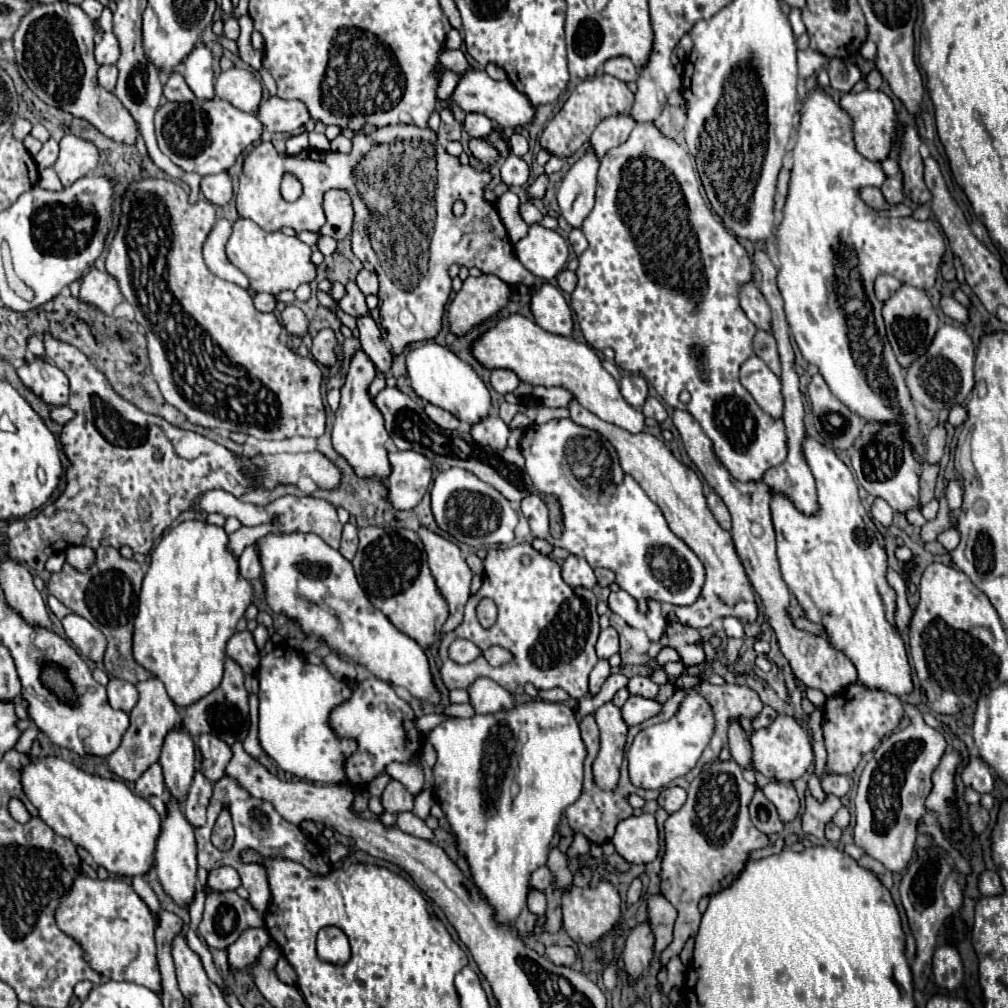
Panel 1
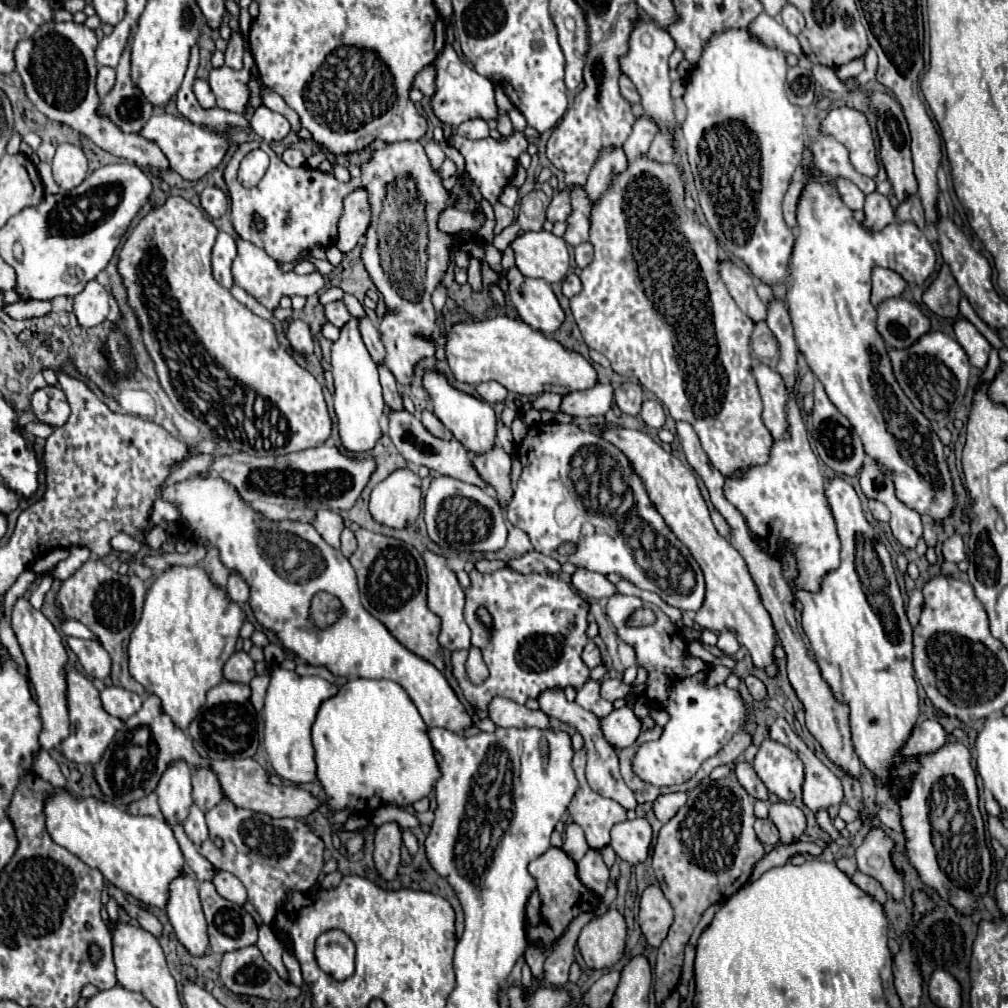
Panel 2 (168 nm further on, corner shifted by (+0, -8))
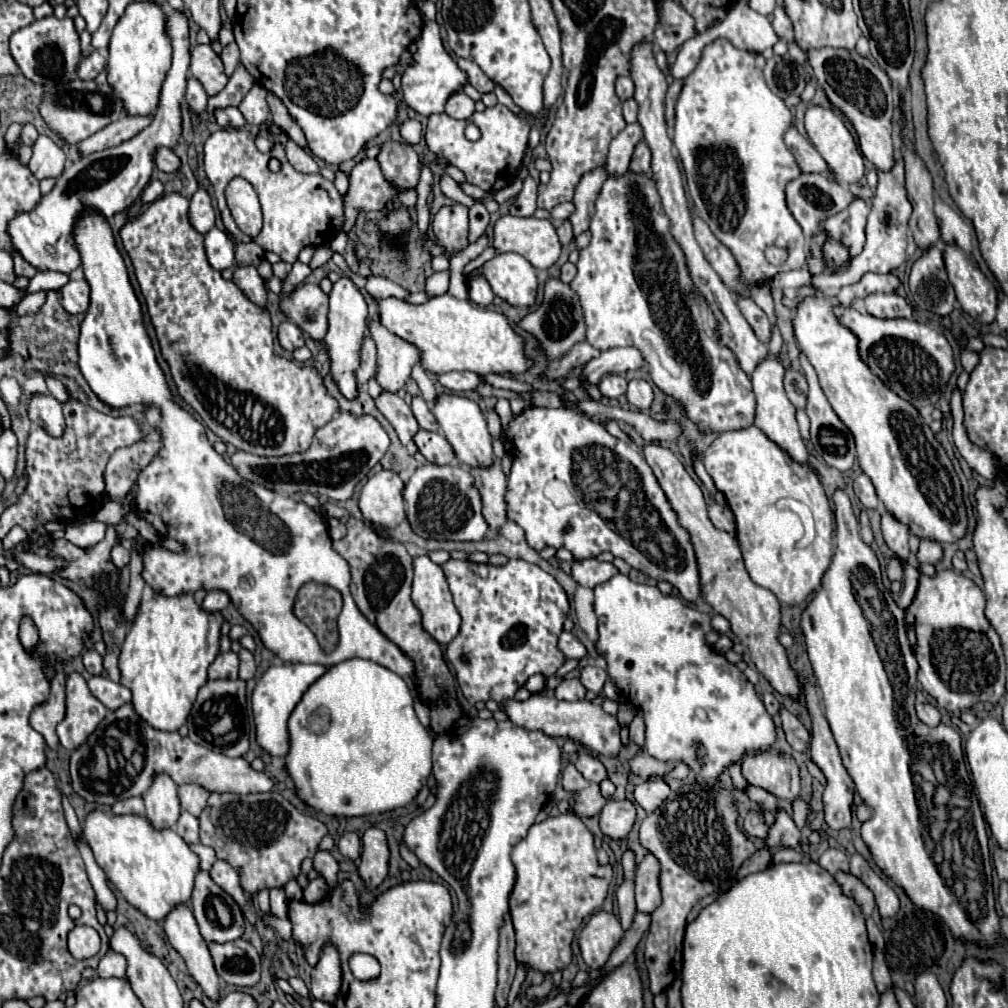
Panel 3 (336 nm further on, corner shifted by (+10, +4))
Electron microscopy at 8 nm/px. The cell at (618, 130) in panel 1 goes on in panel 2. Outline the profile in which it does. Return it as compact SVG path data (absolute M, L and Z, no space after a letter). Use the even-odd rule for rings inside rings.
M614 148L614 150L602 150L598 162L594 164L588 182L584 186L586 196L590 200L590 204L594 204L600 194L604 194L604 190L608 190L608 182L612 182L612 178L620 172L626 170L626 154L622 148Z

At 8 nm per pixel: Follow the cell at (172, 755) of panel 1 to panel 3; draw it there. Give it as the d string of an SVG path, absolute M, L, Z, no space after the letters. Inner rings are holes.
M158 774L144 794L144 804L146 818L150 818L152 826L174 828L180 816L178 784L168 774Z

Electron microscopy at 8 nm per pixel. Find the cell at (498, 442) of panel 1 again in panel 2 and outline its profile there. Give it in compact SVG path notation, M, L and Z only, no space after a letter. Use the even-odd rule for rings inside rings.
M494 446L490 452L474 456L474 466L480 478L484 478L484 482L496 492L496 500L500 502L500 506L508 504L514 496L514 488L510 482L510 456L500 446Z

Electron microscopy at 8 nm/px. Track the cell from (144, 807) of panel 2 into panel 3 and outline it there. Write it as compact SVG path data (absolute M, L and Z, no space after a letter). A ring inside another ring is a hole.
M132 796L126 800L118 800L112 810L116 814L144 814L144 800L142 796Z

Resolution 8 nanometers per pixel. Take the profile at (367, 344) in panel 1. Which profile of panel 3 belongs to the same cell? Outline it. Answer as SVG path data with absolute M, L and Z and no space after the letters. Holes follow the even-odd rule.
M382 392L376 398L376 406L384 414L384 418L394 426L400 442L408 448L408 452L416 454L418 448L414 446L412 436L418 432L418 422L414 418L410 406L402 398L392 394L392 392Z

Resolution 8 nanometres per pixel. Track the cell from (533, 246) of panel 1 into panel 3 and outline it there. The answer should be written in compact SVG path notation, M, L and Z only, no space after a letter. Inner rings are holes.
M500 216L494 224L494 244L496 254L502 252L516 252L524 256L536 270L550 268L560 258L560 240L556 234L556 228L550 224L550 220L538 220L534 216L530 218L516 218L516 216Z

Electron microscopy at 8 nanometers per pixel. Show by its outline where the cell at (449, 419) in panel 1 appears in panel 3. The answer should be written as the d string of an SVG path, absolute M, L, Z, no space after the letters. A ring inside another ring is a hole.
M414 396L414 398L412 398L412 412L414 412L420 428L432 430L432 432L438 430L438 422L436 422L436 418L432 416L432 412L430 412L428 404L424 402L424 398L420 398L420 396Z

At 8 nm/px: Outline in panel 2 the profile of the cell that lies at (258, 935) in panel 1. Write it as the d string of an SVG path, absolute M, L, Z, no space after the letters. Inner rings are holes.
M248 946L248 948L240 948L224 954L220 964L220 980L230 992L238 996L258 996L264 1000L289 1000L296 999L300 995L300 988L284 982L276 974L276 970L264 960L262 952L256 946Z

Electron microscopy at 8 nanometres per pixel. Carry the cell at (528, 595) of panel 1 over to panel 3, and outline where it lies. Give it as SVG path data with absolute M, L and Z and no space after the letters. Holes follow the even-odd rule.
M448 560L442 570L446 580L450 578L454 606L462 616L462 628L458 636L446 646L446 658L454 666L456 682L470 704L486 700L504 702L514 698L516 690L522 688L532 674L554 676L556 670L566 662L566 656L558 650L558 636L562 634L564 620L568 618L570 602L554 576L526 560L508 560L504 566L474 564L470 560ZM462 654L468 656L468 664L460 660Z

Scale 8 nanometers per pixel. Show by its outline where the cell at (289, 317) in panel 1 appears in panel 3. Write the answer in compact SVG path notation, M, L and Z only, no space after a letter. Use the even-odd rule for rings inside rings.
M286 320L286 322L280 324L280 328L278 328L278 340L280 340L282 348L288 350L288 352L292 352L294 348L304 346L302 330L294 322L290 322L290 320Z

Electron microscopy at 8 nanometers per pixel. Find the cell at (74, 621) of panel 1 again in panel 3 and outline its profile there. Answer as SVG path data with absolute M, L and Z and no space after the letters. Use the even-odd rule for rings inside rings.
M94 648L86 650L84 656L82 656L82 660L84 660L84 666L86 666L86 670L90 674L102 674L104 672L104 668L102 668L102 656Z

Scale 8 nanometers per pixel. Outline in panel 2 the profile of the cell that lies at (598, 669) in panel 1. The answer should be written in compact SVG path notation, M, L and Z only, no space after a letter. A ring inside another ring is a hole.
M588 680L576 694L576 704L580 704L582 708L590 710L596 716L606 716L608 712L604 710L608 706L606 700L602 700L600 696L600 684L594 680Z

